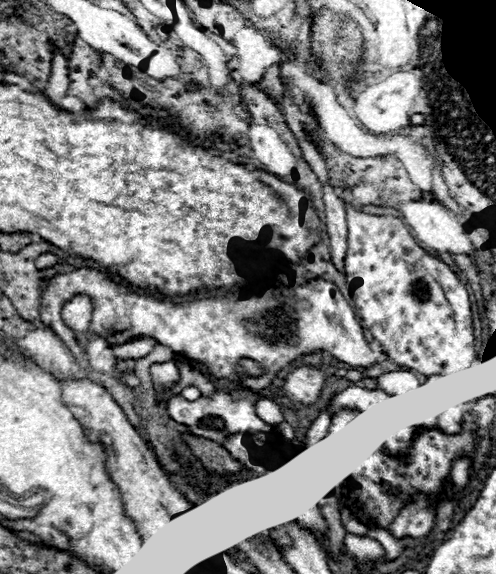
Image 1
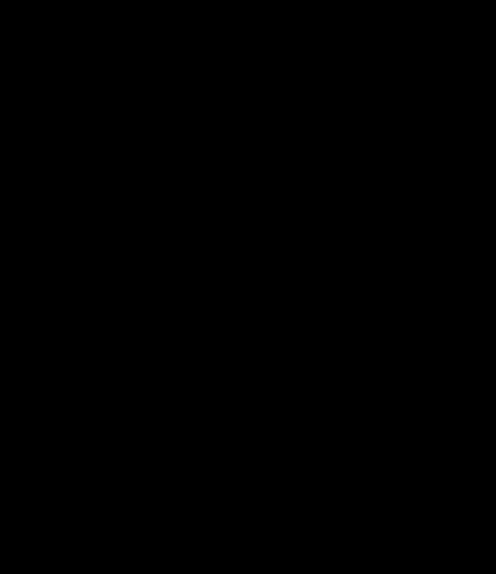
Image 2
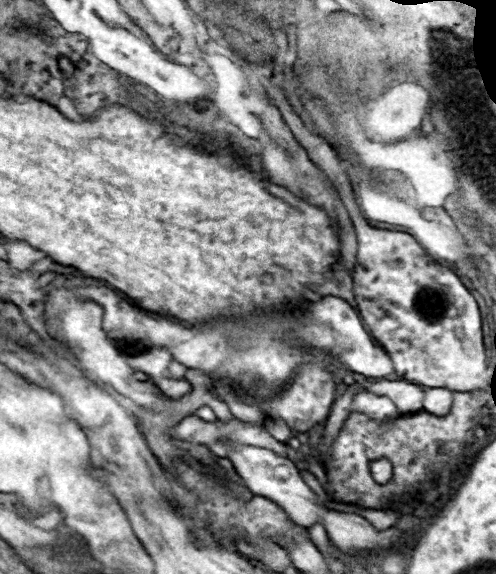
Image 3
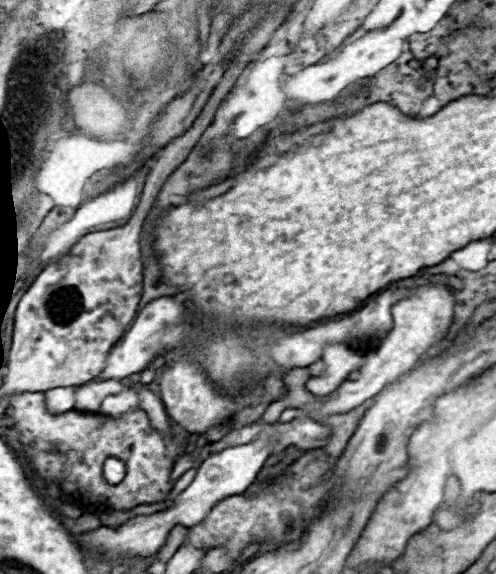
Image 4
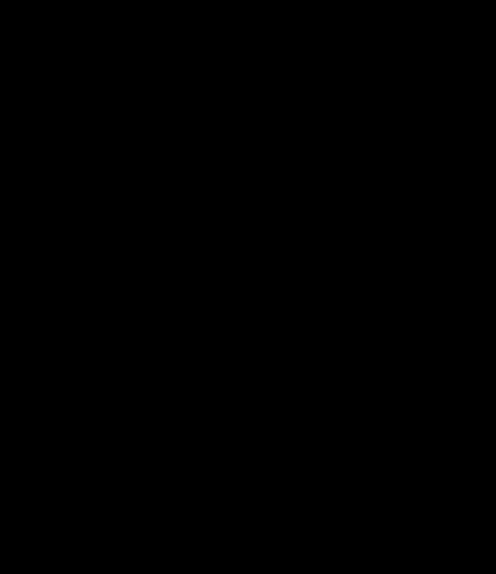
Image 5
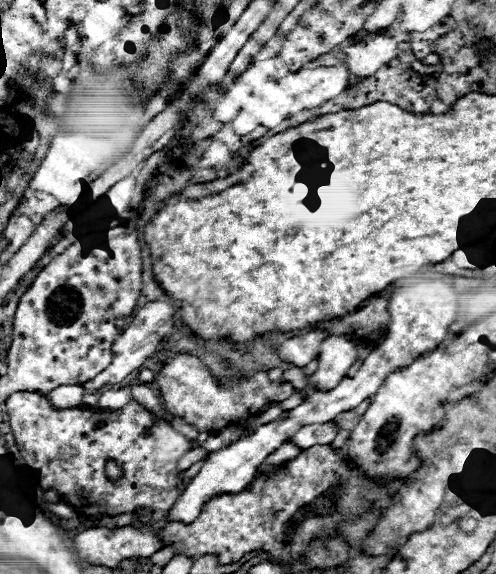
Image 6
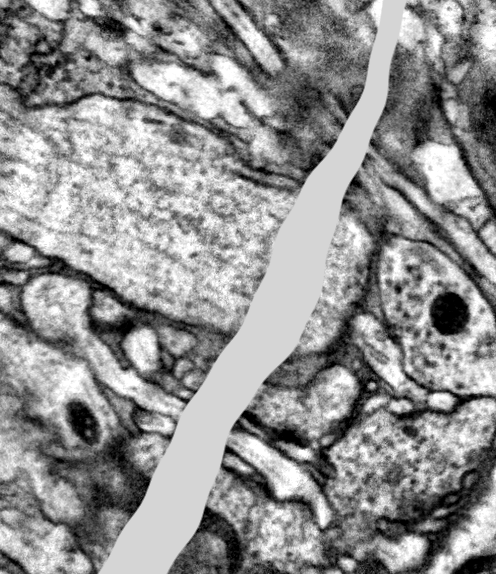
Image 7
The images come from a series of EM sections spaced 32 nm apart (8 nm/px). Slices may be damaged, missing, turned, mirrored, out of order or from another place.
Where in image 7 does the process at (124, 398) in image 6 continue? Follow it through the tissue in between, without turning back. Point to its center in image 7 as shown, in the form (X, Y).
(400, 407)

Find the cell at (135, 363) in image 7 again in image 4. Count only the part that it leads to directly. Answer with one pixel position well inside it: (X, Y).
(339, 361)

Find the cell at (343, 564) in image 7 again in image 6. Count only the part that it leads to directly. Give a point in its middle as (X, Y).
(166, 553)

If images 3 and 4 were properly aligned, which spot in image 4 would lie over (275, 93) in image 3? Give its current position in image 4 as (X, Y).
(220, 93)

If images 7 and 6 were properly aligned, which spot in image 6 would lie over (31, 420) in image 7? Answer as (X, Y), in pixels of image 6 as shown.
(441, 431)

